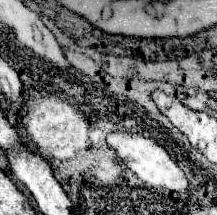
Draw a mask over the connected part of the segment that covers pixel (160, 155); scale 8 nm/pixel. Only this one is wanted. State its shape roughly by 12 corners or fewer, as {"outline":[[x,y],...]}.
{"outline":[[128,130],[106,140],[146,186],[188,196],[184,172],[156,140]]}

